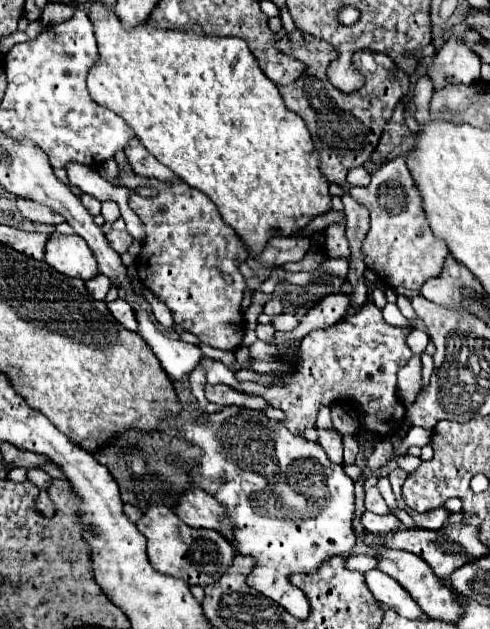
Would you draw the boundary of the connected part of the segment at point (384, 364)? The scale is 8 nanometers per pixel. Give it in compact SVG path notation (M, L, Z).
M368 302L358 314L354 314L352 318L344 318L338 320L338 324L326 328L326 330L312 330L310 334L306 334L300 340L302 346L302 362L290 362L288 370L294 372L292 378L284 380L284 386L262 386L256 382L238 382L234 378L234 372L230 368L226 368L220 360L212 360L208 356L204 356L200 360L200 364L206 370L206 380L208 384L226 384L234 390L242 390L248 394L256 394L266 398L274 408L280 408L286 414L286 428L292 430L294 434L302 434L304 428L312 428L316 424L316 414L318 408L322 404L336 404L336 402L346 402L346 404L356 404L356 412L358 412L358 420L364 428L368 428L372 434L378 436L392 436L398 430L398 424L402 422L402 412L404 406L398 404L398 388L396 388L396 372L400 366L406 364L406 360L410 360L412 352L406 344L406 336L410 334L410 328L406 326L390 326L384 318L380 308L376 308L372 302Z

